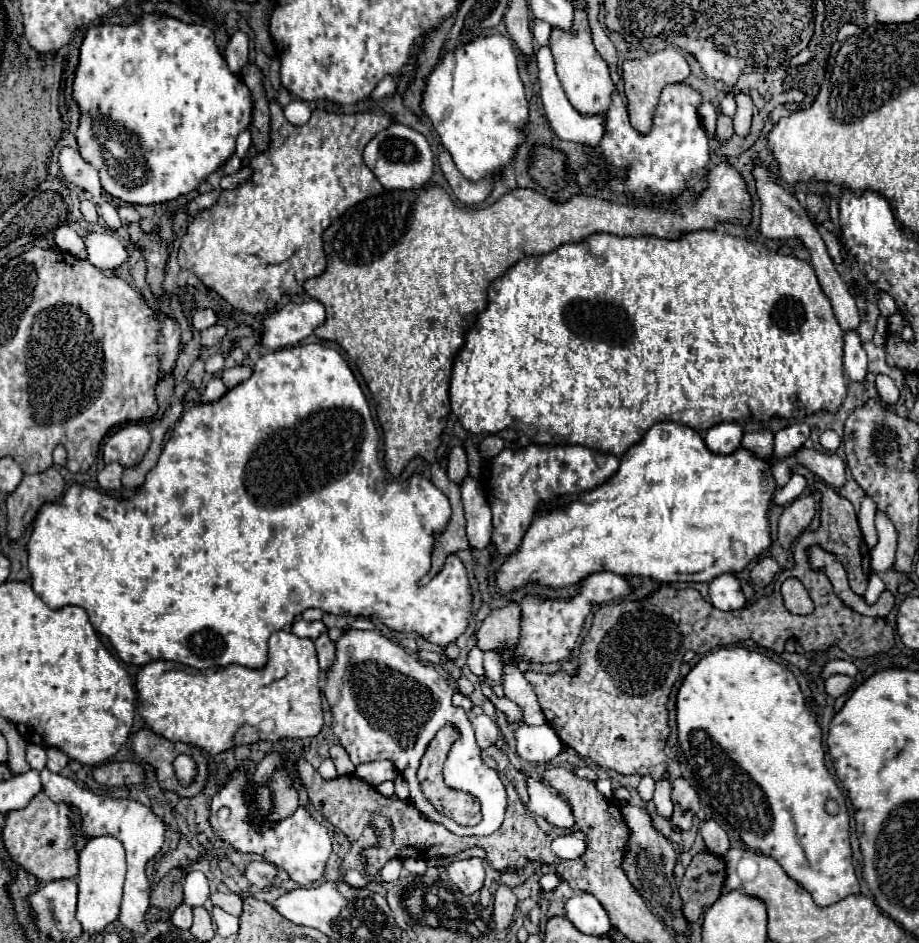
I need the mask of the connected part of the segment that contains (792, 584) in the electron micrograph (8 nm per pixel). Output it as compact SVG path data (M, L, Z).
M787 579L781 585L781 595L785 601L785 607L795 615L809 615L813 611L813 601L809 599L805 587L799 579Z

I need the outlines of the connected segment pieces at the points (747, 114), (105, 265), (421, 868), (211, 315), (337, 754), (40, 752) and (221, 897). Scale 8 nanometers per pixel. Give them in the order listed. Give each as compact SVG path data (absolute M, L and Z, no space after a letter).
M735 91L735 103L737 103L737 113L733 117L735 121L735 133L739 137L747 137L749 135L749 129L751 129L751 115L753 115L753 103L751 103L751 97L745 95L745 93L737 93Z
M87 231L83 235L83 245L87 251L87 261L99 269L117 269L127 259L123 243L111 233Z
M405 859L403 861L403 867L409 873L417 873L417 875L423 875L427 871L427 863L423 859Z
M195 309L193 313L193 319L191 319L191 325L197 329L197 331L203 331L211 325L217 323L217 315L213 309Z
M340 744L333 745L330 748L330 757L339 775L351 775L355 771L355 765L351 763L351 759L347 757L347 751Z
M29 743L27 745L27 761L33 769L37 771L43 771L45 769L45 763L47 763L47 755L45 755L45 747L43 745L33 745Z
M213 893L211 895L213 899L213 905L217 905L227 913L240 917L241 916L241 905L243 905L243 899L239 895L233 895L233 893Z

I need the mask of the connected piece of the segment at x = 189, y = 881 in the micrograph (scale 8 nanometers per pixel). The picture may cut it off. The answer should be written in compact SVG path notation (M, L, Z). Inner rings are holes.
M201 871L188 873L183 885L183 902L192 907L203 906L209 896L206 876Z

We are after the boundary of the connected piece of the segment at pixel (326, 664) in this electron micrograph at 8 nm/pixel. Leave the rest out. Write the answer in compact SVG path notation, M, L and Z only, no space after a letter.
M323 633L323 637L319 637L315 641L315 647L317 647L317 657L319 657L321 673L325 675L329 671L329 667L335 663L335 645L329 641L327 633Z

